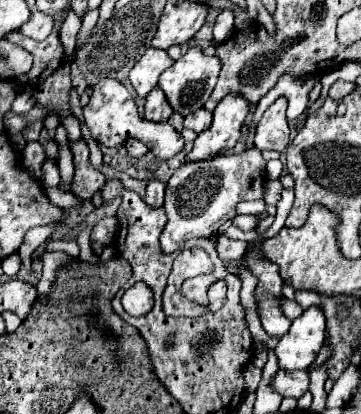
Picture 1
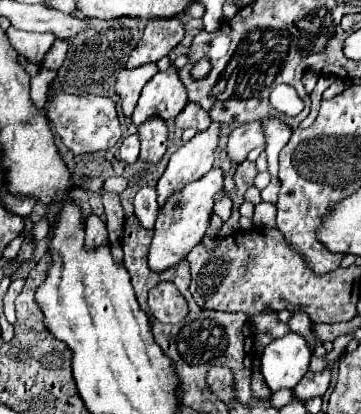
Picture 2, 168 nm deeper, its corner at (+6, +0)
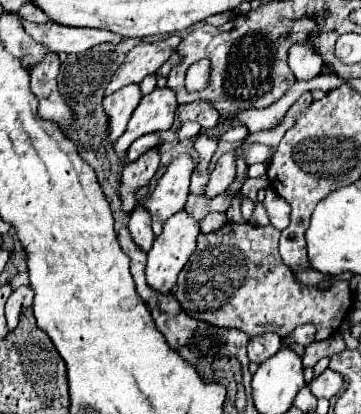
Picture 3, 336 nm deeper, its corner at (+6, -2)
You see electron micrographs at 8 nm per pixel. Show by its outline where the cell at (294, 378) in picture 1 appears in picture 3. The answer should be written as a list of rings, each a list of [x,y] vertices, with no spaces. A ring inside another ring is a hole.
[[[328,368],[324,374],[314,378],[308,386],[316,398],[334,398],[342,390],[344,378],[338,372]]]

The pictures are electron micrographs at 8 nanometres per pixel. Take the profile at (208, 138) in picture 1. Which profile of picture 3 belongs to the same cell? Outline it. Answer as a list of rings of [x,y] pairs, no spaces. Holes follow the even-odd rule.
[[[182,154],[180,158],[172,160],[168,170],[160,178],[158,186],[152,190],[152,194],[144,202],[144,208],[152,216],[152,230],[156,236],[162,232],[164,222],[172,214],[184,208],[186,198],[190,194],[188,186],[190,186],[190,176],[194,166],[196,164],[188,154]]]

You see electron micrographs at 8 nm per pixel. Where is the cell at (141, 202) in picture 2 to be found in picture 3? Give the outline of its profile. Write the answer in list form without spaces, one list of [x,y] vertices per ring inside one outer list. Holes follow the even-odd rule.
[[[138,206],[134,210],[134,214],[130,216],[130,222],[128,222],[128,230],[134,238],[134,244],[142,250],[142,252],[148,252],[152,248],[152,242],[154,242],[154,234],[152,234],[152,228],[150,228],[150,214],[146,210],[142,210],[144,206]]]

